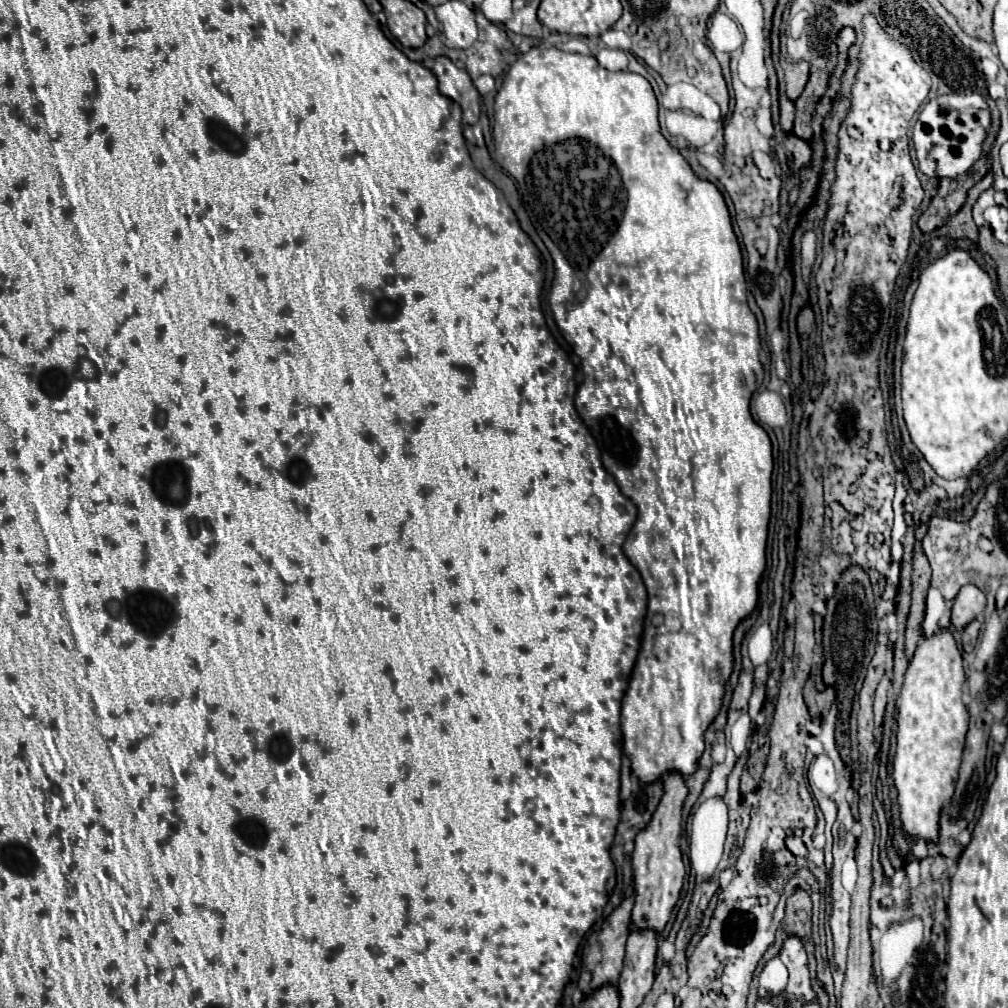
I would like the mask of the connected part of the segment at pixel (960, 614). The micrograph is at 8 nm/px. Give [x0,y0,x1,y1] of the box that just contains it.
[951,586,985,632]

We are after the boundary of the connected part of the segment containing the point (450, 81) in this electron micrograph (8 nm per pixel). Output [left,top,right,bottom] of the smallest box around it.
[433,56,481,125]

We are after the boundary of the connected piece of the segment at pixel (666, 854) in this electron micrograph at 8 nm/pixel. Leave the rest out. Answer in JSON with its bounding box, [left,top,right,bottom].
[629,772,687,934]

